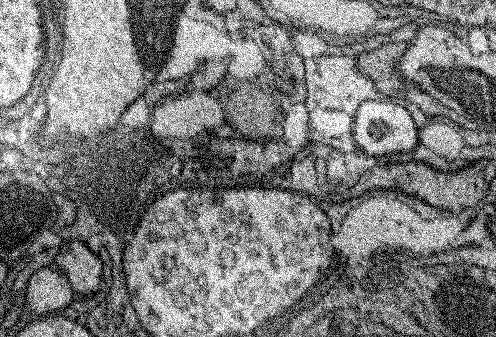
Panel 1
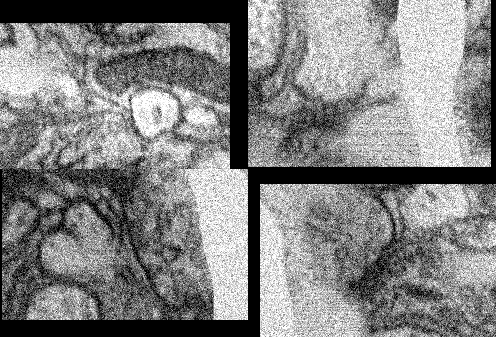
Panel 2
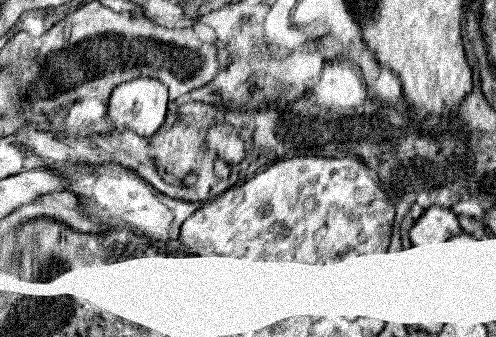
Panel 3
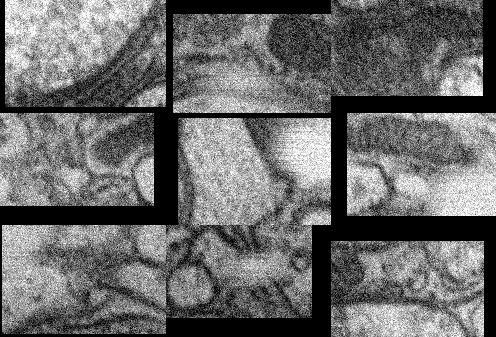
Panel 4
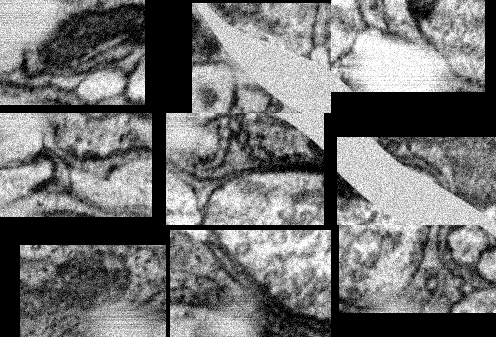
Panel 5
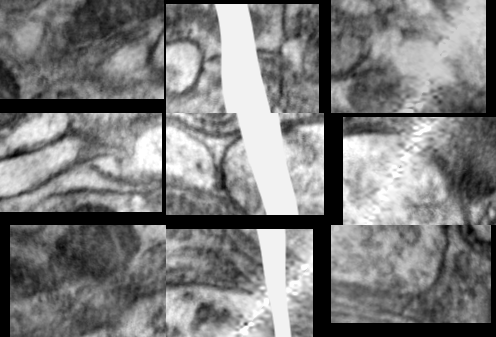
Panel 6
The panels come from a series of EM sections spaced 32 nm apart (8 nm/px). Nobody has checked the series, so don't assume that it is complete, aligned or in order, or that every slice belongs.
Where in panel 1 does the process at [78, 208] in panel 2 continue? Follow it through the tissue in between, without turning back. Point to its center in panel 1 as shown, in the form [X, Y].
[84, 270]

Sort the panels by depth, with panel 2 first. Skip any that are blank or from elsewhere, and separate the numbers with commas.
2, 3, 4, 6, 5, 1

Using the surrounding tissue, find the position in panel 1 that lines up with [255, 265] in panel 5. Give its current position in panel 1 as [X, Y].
[293, 287]

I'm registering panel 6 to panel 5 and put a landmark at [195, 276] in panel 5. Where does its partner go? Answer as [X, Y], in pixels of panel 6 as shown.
[197, 251]

